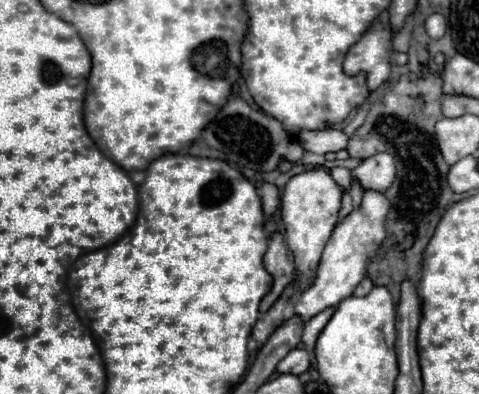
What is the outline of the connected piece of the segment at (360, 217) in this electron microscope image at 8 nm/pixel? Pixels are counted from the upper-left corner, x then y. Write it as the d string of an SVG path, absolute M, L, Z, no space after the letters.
M364 190L360 206L356 210L352 210L346 218L338 220L338 224L332 232L332 238L324 248L314 284L310 288L306 288L296 298L296 304L294 304L296 314L300 314L304 320L310 320L312 316L322 312L324 308L340 304L340 300L344 296L350 296L354 292L354 288L366 276L366 268L368 268L370 260L376 256L380 244L386 238L384 220L386 220L388 210L390 210L390 202L384 192Z

